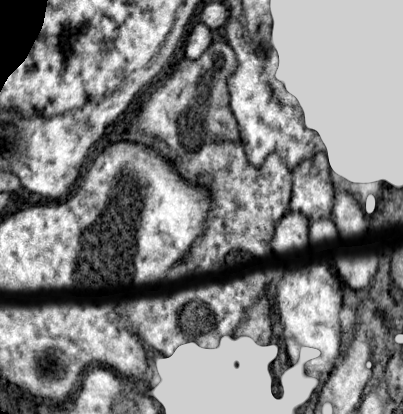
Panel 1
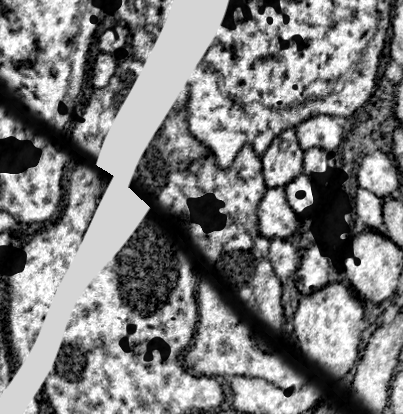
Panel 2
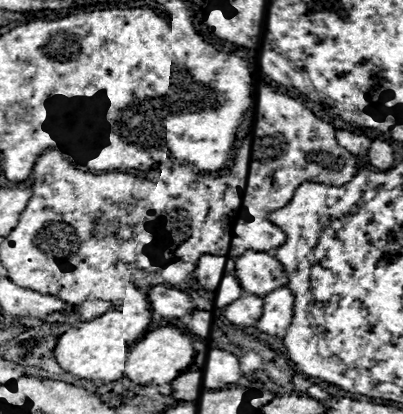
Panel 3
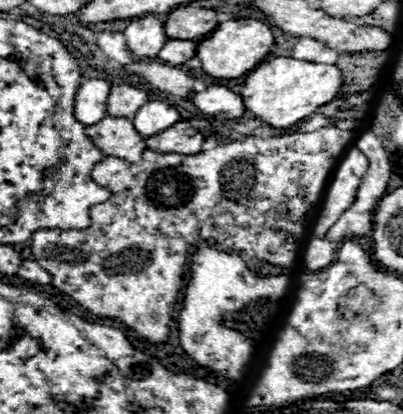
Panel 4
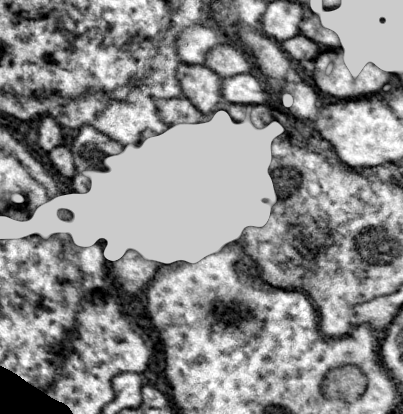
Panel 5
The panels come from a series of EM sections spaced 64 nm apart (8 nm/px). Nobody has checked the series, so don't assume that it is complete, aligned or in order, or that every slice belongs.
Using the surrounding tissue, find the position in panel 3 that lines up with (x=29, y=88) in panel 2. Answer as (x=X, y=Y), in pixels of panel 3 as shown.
(x=349, y=68)

